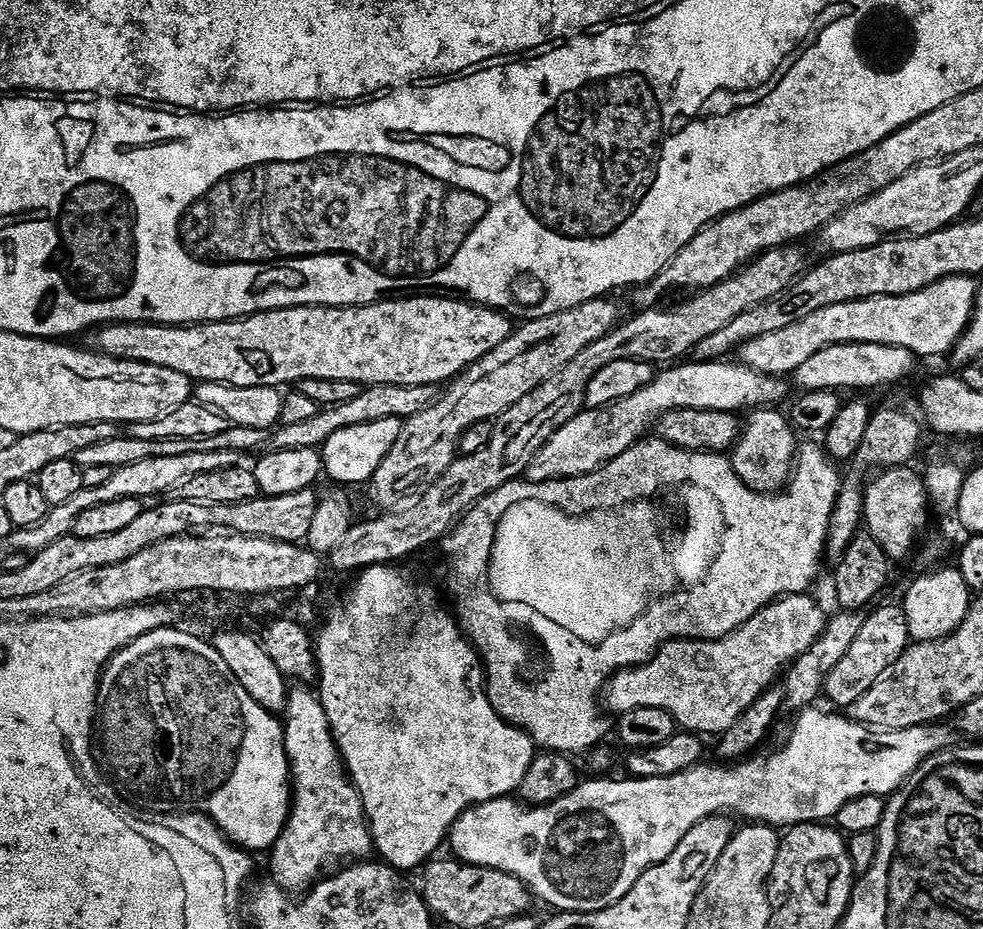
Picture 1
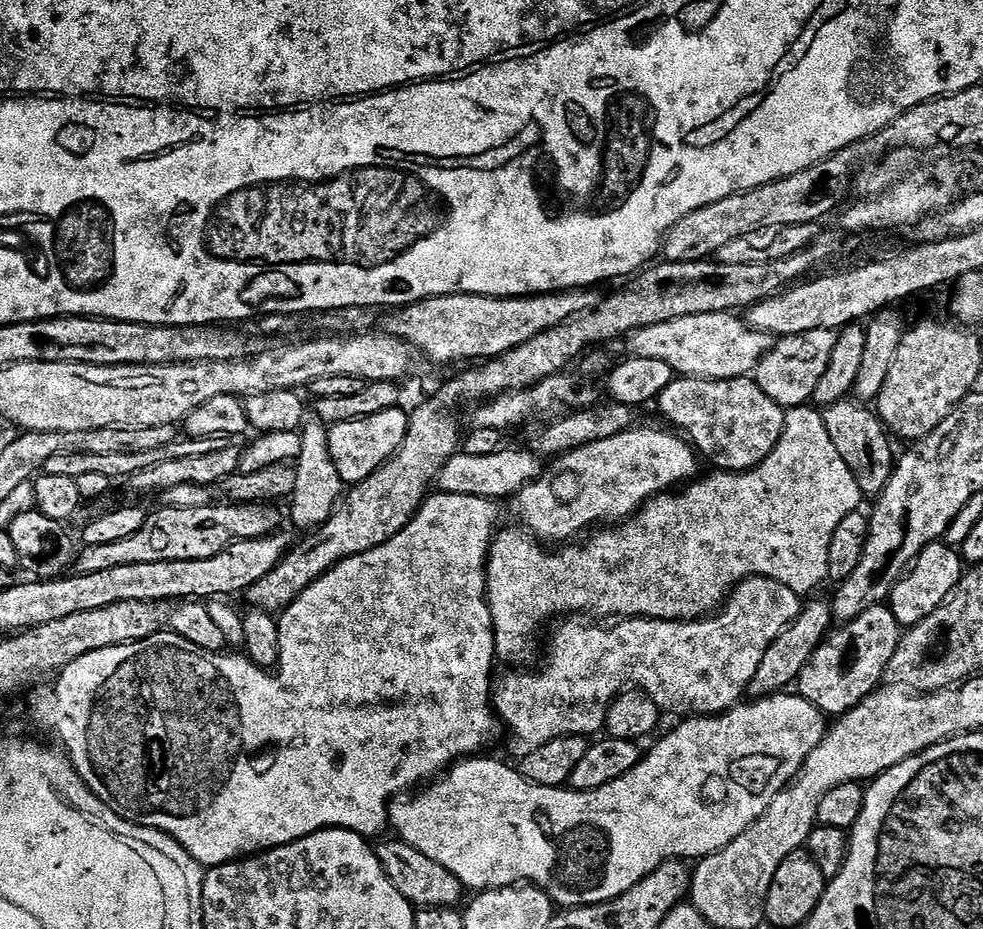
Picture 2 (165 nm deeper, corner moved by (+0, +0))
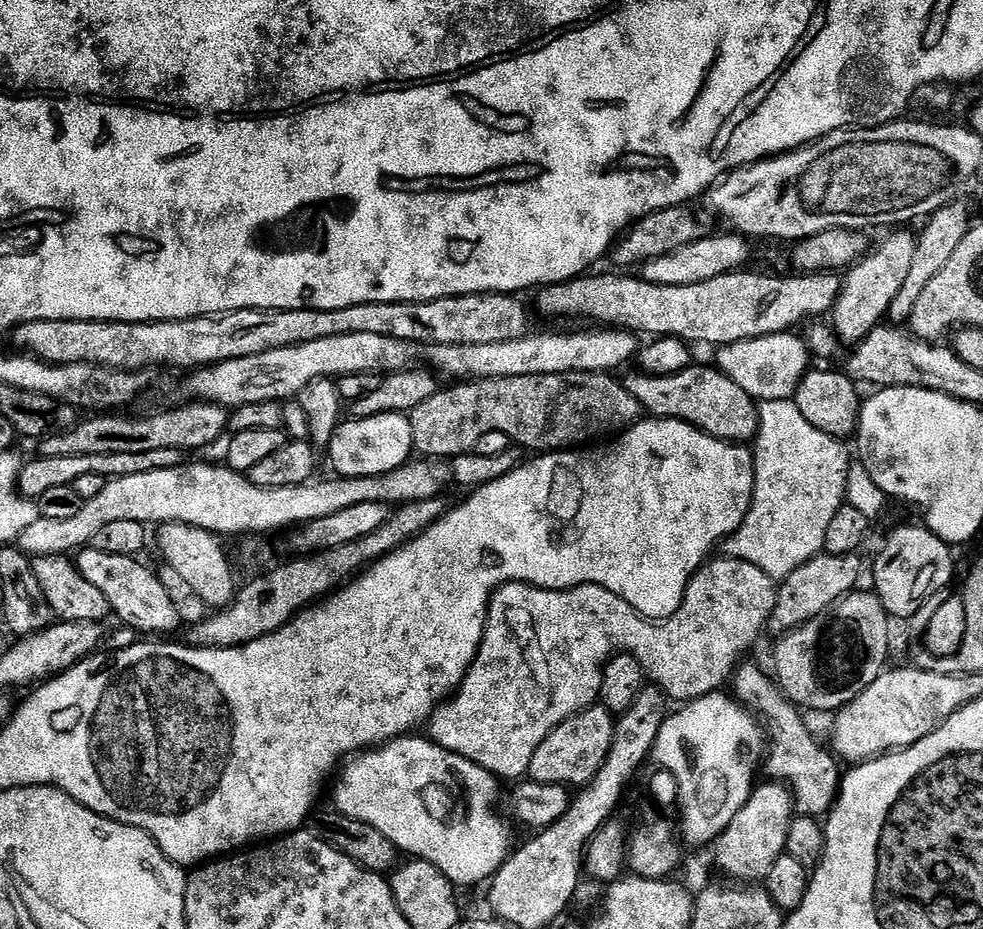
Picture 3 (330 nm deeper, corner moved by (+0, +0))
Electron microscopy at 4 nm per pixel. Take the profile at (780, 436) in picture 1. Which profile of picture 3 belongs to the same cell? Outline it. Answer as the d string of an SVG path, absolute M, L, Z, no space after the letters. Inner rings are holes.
M693 366L669 376L648 376L633 370L622 383L634 398L638 398L645 413L665 420L681 420L693 424L698 430L719 440L748 442L760 431L760 414L757 401L752 399L738 382L730 382L715 366Z

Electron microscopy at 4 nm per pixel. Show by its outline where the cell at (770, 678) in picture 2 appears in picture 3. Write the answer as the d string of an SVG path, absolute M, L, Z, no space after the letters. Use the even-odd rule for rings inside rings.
M824 552L823 554L819 556L815 556L814 559L812 559L810 562L806 562L802 566L798 566L798 570L794 570L787 576L785 580L782 581L782 583L777 587L776 590L776 601L774 602L774 610L772 611L772 619L770 621L770 632L773 632L773 637L779 638L784 635L786 635L787 632L793 632L795 628L801 628L802 625L804 625L806 622L810 622L814 618L818 618L818 614L822 614L825 612L828 608L833 608L836 603L839 602L844 596L849 596L850 593L857 591L858 585L856 584L860 580L860 575L865 575L866 572L866 564L864 568L864 564L862 561L860 561L861 557L856 554L830 554L829 552Z

